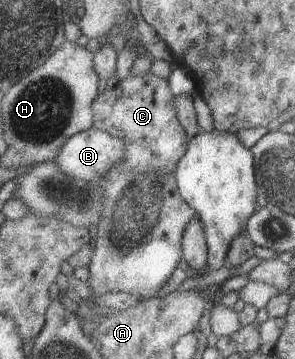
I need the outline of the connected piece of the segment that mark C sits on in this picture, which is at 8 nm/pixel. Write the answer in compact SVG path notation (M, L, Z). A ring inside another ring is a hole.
M151 71L145 74L129 75L112 87L106 87L93 101L95 128L122 138L127 145L127 155L122 164L115 166L103 176L101 181L105 191L103 220L99 223L95 241L92 263L89 269L89 280L86 285L91 288L89 300L107 293L126 292L135 296L150 297L156 295L172 277L174 269L181 267L183 261L183 237L187 221L196 216L195 210L184 203L177 180L179 161L187 151L189 139L179 120L179 105L172 93L167 79L154 75ZM142 139L144 147L152 149L148 165L142 166Z

